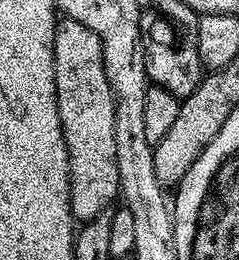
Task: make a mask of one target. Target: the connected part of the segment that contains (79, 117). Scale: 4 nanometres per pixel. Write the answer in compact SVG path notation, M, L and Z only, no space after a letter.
M65 19L58 24L53 40L53 58L59 119L63 127L65 146L69 152L69 202L74 218L84 223L104 212L110 206L108 204L118 198L121 188L119 167L115 163L115 99L103 63L103 47L99 35L83 27L83 23Z

